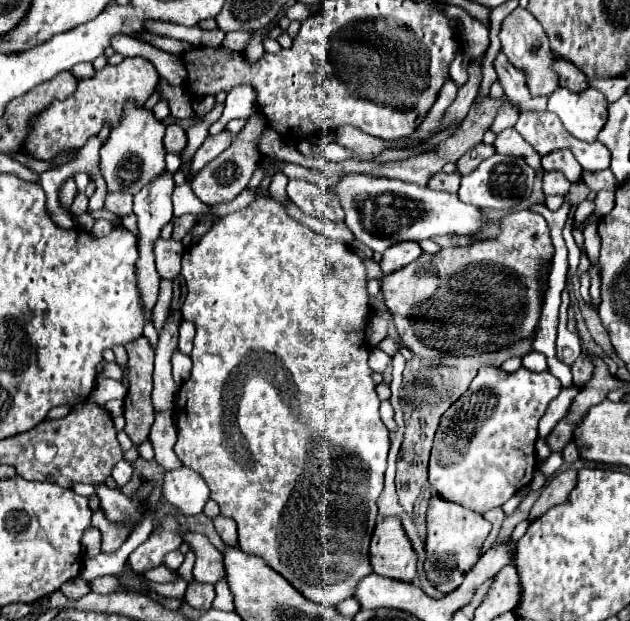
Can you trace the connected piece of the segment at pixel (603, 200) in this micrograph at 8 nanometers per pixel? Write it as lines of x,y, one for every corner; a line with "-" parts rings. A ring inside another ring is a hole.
600,190
600,192
596,194
594,204
596,204
594,214
596,214
598,218
606,216
606,214
614,208
614,192
612,192
612,190

